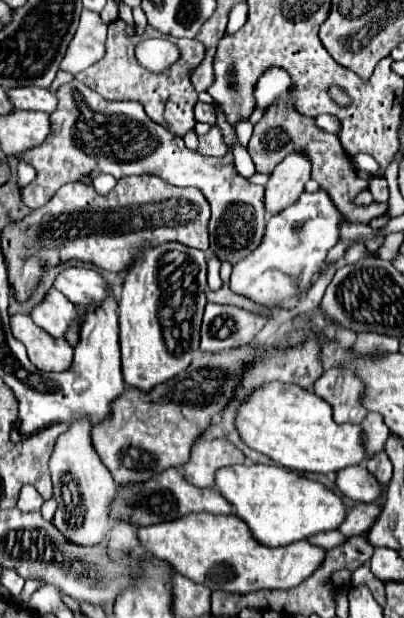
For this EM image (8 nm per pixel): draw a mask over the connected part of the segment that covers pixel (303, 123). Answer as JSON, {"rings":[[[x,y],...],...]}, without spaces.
{"rings":[[[289,102],[287,112],[279,110],[277,106],[267,110],[261,122],[255,124],[253,136],[247,144],[247,152],[251,154],[251,160],[261,174],[273,172],[273,168],[291,152],[303,152],[313,160],[313,180],[319,182],[323,190],[329,192],[331,200],[335,202],[337,208],[341,208],[341,214],[347,220],[355,220],[359,224],[369,224],[373,218],[383,216],[387,212],[387,206],[373,204],[373,206],[355,206],[353,198],[367,188],[367,182],[357,176],[357,170],[349,158],[349,154],[343,150],[343,144],[337,142],[337,136],[323,132],[315,126],[315,118],[305,118],[301,116],[293,104]]]}

